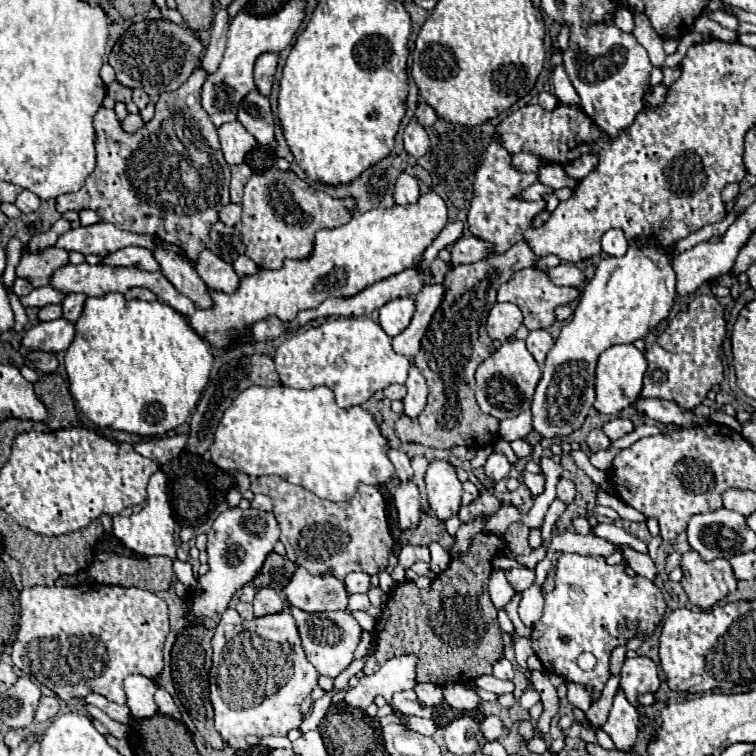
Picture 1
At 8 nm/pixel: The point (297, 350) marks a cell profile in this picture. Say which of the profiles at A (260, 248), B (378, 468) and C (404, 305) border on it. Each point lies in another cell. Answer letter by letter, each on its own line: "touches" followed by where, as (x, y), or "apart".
A: apart
B: touches (326, 387)
C: touches (384, 331)

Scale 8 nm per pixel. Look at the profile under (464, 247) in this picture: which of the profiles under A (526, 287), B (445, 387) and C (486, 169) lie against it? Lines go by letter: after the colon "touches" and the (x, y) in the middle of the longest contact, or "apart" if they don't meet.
A: apart
B: touches (470, 263)
C: touches (484, 241)

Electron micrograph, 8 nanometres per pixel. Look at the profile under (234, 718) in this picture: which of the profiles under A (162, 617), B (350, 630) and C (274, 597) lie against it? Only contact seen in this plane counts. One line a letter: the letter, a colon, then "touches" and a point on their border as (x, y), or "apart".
A: apart
B: touches (302, 642)
C: touches (271, 614)

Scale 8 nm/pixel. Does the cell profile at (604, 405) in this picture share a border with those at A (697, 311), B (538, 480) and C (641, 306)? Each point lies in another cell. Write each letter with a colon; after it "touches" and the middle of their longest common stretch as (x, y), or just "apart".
A: touches (644, 373)
B: apart
C: touches (596, 364)

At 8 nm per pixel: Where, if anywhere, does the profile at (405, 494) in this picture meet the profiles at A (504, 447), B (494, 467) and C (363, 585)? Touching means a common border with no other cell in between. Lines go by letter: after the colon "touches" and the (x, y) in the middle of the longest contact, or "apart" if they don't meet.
A: apart
B: apart
C: apart

